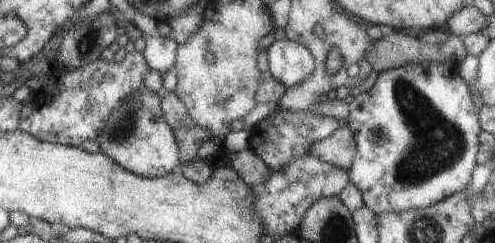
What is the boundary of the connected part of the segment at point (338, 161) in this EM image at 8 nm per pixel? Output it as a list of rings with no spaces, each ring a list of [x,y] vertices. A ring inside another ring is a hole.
[[[341,124],[325,139],[315,142],[307,153],[336,167],[336,169],[346,171],[355,155],[353,134]]]

